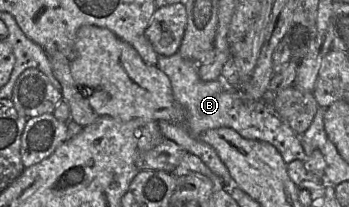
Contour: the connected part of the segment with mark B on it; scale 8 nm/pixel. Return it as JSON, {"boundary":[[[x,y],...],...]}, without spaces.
{"boundary":[[[178,53],[172,56],[159,56],[156,66],[170,79],[173,96],[185,112],[184,124],[158,121],[162,135],[196,155],[222,179],[226,187],[235,186],[227,167],[215,149],[200,139],[200,135],[207,130],[228,127],[245,139],[267,142],[277,149],[286,164],[294,160],[306,160],[307,156],[300,144],[299,135],[274,113],[271,103],[246,99],[241,91],[233,90],[221,79],[208,82],[201,80],[198,73],[200,64],[185,59]]]}

